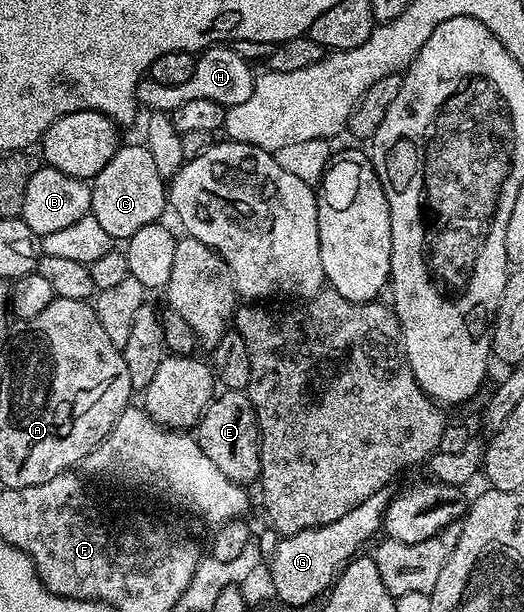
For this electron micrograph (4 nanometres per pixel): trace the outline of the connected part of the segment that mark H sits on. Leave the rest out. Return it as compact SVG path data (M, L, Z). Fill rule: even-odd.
M219 45L217 47L208 47L201 52L194 60L194 72L184 85L160 85L148 77L143 78L138 84L137 102L147 107L147 112L155 111L171 112L175 111L184 101L216 101L227 109L241 105L248 101L252 94L252 85L256 71L251 64L247 63L240 53L236 53L233 46Z

